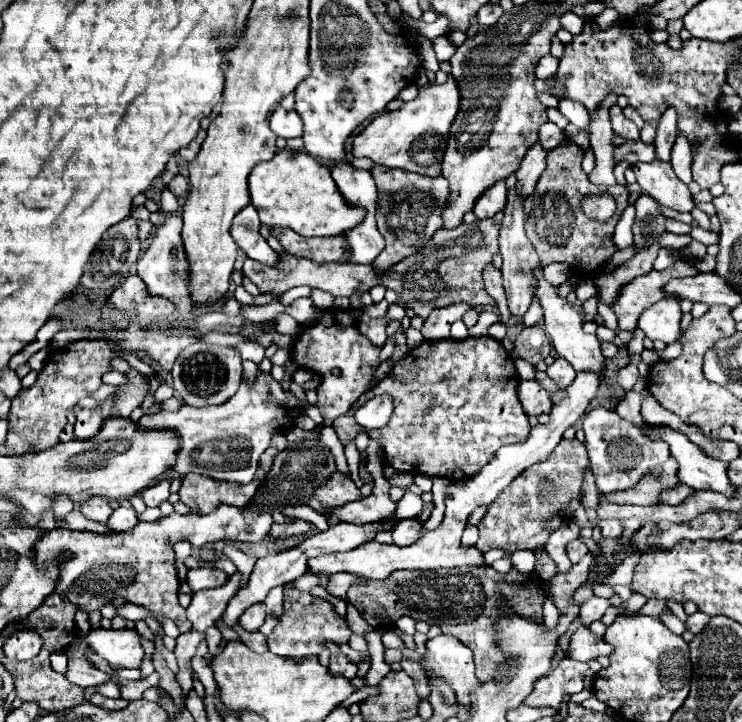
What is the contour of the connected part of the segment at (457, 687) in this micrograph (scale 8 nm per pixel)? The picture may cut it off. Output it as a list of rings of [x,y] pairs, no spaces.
[[[438,635],[426,643],[428,655],[422,659],[424,669],[432,669],[436,675],[444,677],[458,695],[462,705],[470,703],[470,691],[478,685],[474,675],[472,651],[450,635]]]

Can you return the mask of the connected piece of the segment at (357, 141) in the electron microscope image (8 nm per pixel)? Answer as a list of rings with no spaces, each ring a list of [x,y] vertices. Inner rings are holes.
[[[448,75],[446,83],[428,85],[418,93],[414,101],[402,103],[402,107],[396,111],[386,111],[378,115],[358,137],[354,137],[352,153],[354,157],[370,157],[378,165],[400,167],[404,171],[416,171],[420,175],[438,177],[448,131],[456,119],[458,107],[458,81],[452,75]]]

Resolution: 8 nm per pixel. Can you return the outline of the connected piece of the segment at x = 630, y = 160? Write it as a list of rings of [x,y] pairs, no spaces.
[[[624,141],[620,147],[614,149],[614,161],[626,161],[628,165],[640,163],[640,161],[654,161],[654,147],[646,145],[642,141]]]

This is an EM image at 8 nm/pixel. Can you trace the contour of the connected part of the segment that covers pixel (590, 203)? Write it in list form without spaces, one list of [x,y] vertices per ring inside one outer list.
[[[607,192],[589,194],[583,197],[581,209],[590,219],[608,221],[616,210],[616,202]]]

